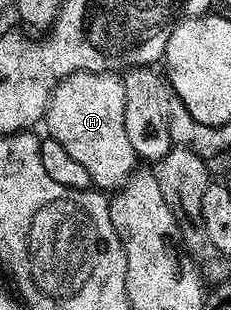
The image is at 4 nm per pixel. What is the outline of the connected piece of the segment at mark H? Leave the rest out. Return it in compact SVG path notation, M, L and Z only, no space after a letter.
M77 70L67 75L50 92L50 102L46 105L44 115L45 133L56 139L88 172L91 183L103 192L114 192L135 171L136 155L132 140L124 128L124 84L117 73L88 72Z

